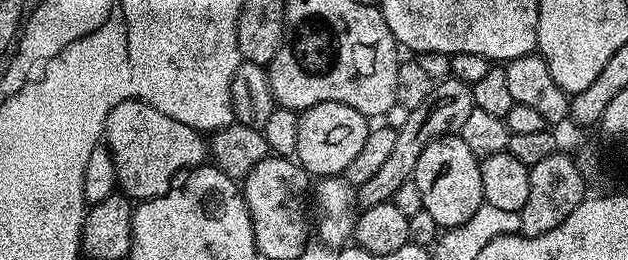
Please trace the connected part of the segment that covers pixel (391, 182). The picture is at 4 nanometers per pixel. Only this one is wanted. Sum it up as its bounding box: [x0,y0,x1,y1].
[354,76,475,210]

